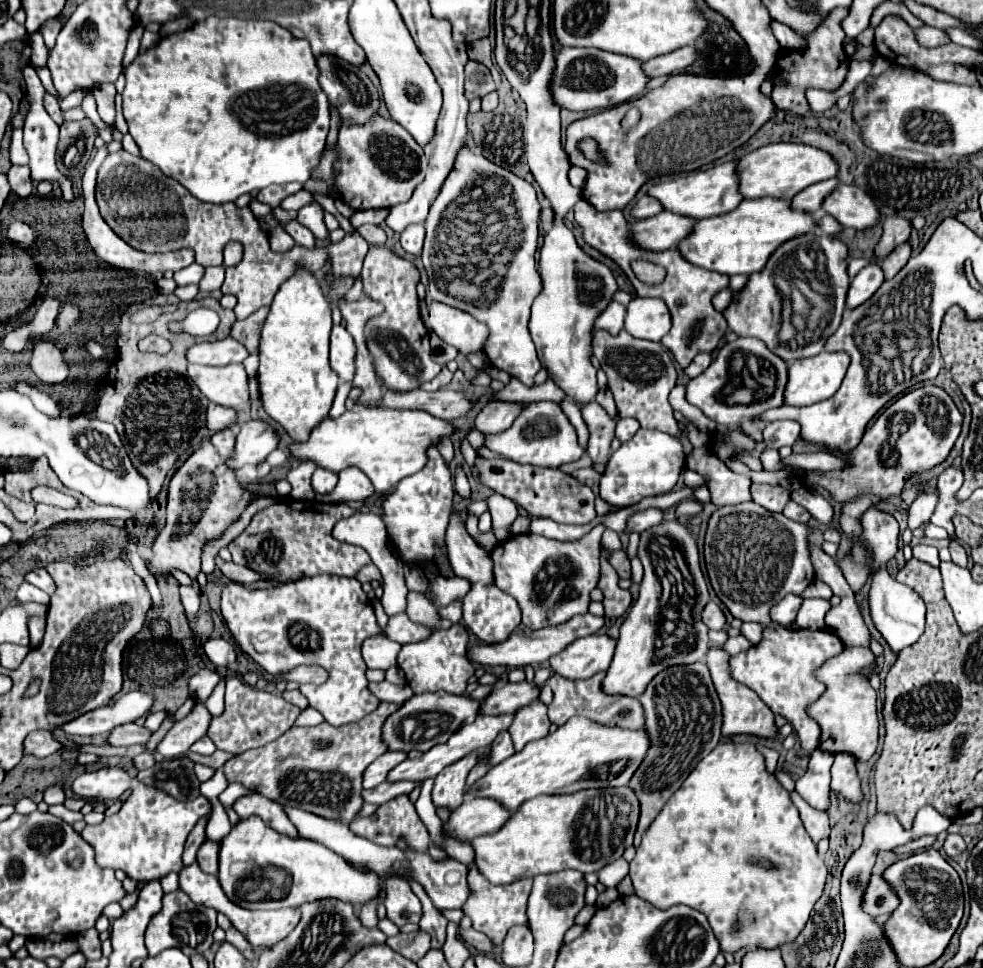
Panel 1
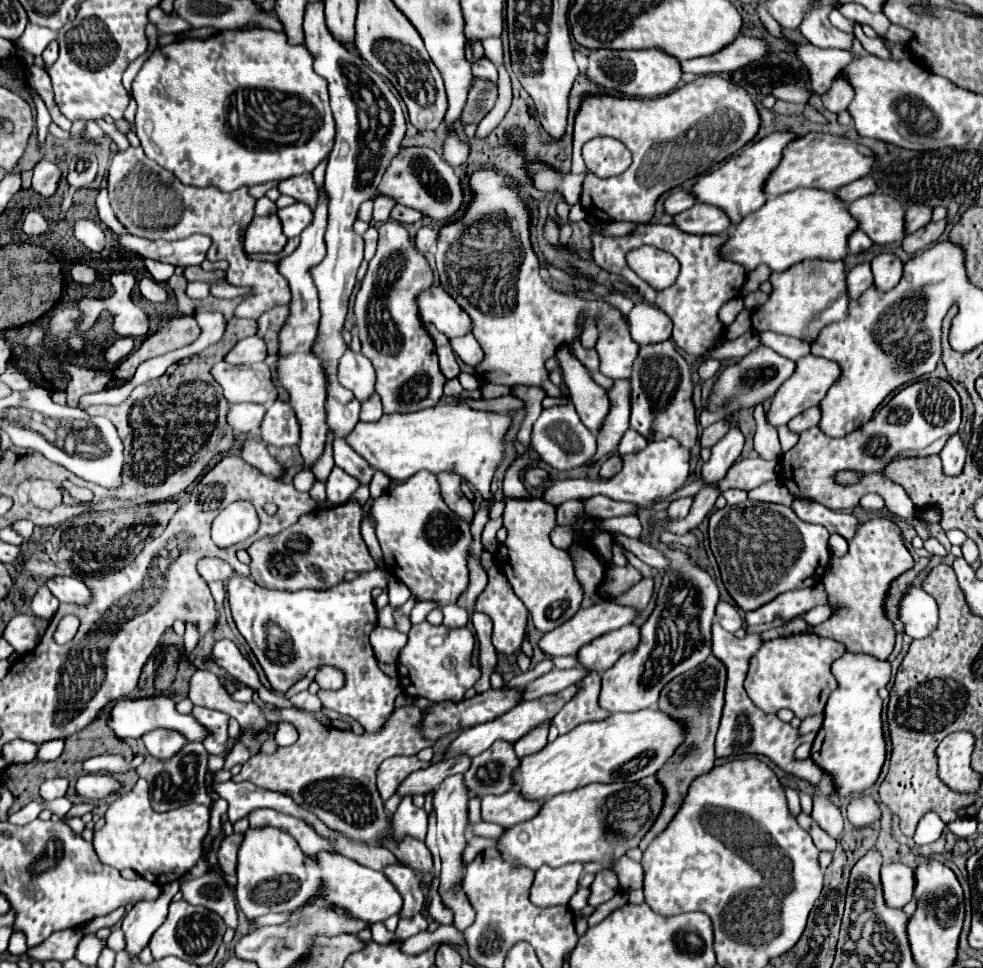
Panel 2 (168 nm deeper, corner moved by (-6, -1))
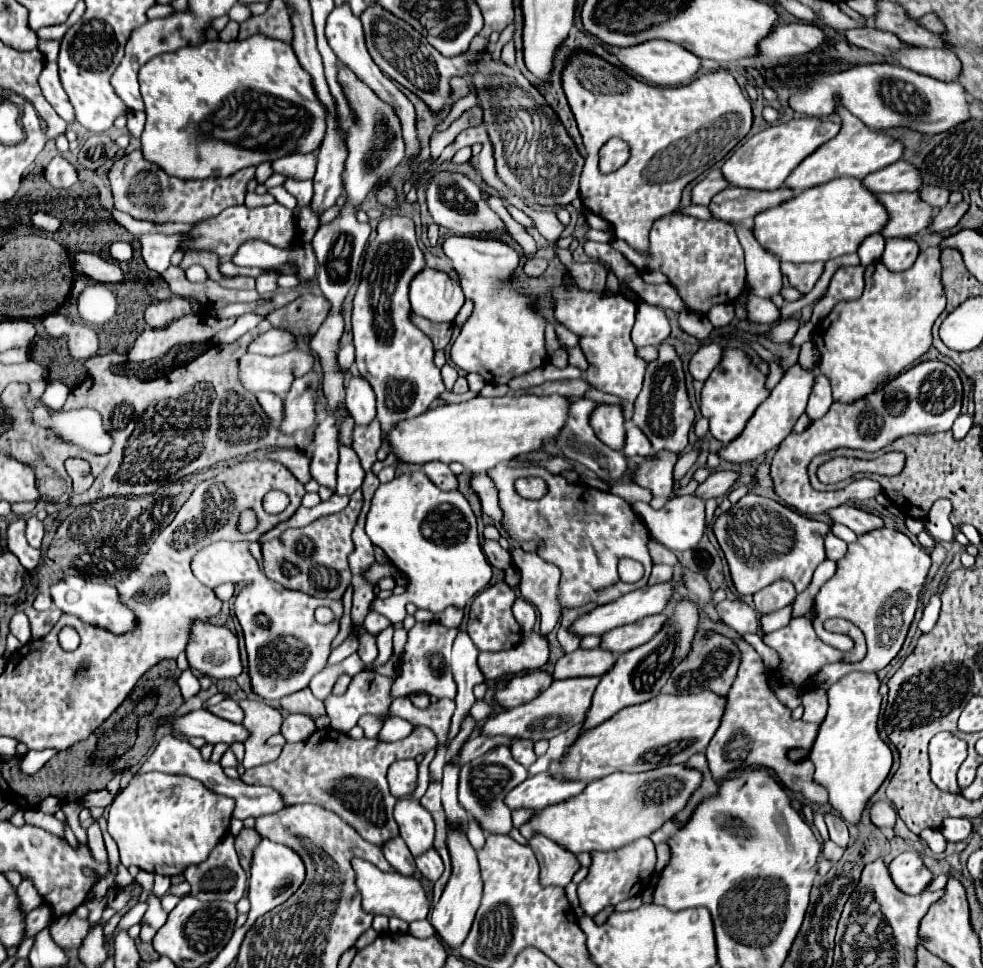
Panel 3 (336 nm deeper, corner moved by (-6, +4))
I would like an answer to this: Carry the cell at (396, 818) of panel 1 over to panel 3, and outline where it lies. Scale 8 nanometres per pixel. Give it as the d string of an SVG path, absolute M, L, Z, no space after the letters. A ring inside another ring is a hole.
M434 847L428 849L424 855L416 857L416 867L432 883L436 883L436 879L440 879L442 873L444 873L444 863L442 863L442 859L440 859L440 855L438 855L438 851Z

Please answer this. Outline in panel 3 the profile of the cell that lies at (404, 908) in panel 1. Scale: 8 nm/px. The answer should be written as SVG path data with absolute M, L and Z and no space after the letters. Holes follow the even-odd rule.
M400 835L396 839L390 839L388 843L384 843L382 853L398 873L402 873L402 875L412 875L414 873L414 869L416 869L414 857L412 857L408 845L404 843L404 839Z

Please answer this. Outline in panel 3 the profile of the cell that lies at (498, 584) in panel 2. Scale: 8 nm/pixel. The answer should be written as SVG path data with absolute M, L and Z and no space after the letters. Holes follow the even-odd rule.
M498 581L492 587L486 587L480 595L474 597L468 613L470 617L468 635L480 651L504 651L504 649L512 649L522 641L522 627L516 623L512 615L514 599L516 599L516 593L504 581Z

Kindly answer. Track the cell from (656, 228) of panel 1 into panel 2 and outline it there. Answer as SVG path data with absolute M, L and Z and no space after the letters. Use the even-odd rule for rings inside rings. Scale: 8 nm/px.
M694 204L690 210L684 210L674 216L676 228L688 234L724 234L730 228L728 216L708 204Z

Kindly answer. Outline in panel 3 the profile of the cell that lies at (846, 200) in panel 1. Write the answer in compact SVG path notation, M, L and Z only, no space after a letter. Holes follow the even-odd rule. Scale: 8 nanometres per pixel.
M882 193L882 205L886 207L890 221L882 229L884 237L912 237L928 231L934 209L920 199L918 193Z

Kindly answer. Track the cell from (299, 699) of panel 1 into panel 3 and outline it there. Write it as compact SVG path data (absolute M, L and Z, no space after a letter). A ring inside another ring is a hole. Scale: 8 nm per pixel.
M304 689L304 691L298 691L296 695L288 695L280 699L280 707L288 713L300 713L300 715L310 715L310 717L326 715L324 703L318 701L310 689Z

